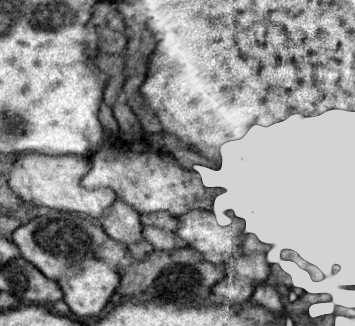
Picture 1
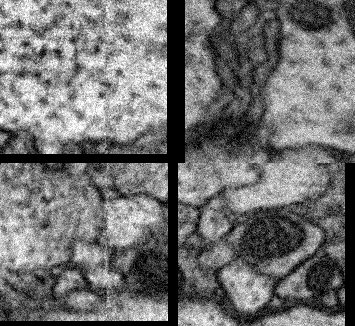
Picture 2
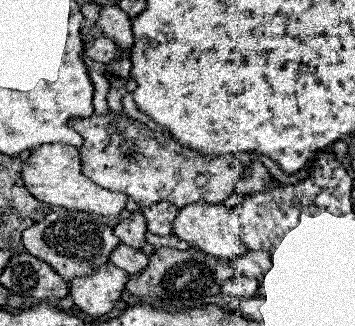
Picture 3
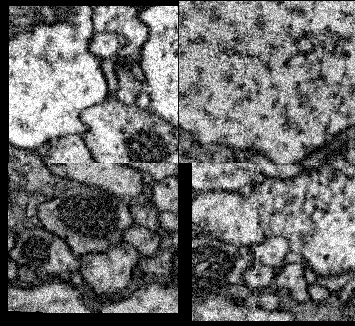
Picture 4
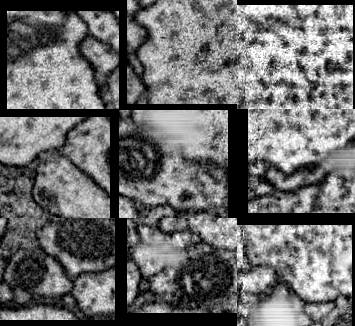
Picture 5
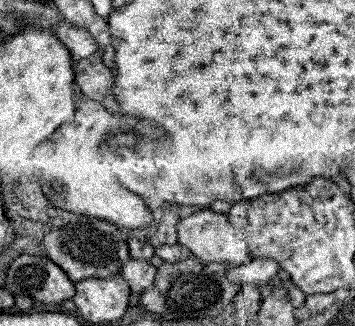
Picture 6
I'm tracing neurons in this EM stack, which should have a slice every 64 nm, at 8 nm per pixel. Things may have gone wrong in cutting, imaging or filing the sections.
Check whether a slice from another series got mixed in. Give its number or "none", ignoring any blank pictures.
none

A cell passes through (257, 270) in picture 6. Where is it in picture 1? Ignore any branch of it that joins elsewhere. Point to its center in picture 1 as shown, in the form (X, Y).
(256, 268)

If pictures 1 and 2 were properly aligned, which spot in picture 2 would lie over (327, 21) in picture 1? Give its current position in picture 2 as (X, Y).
(10, 12)

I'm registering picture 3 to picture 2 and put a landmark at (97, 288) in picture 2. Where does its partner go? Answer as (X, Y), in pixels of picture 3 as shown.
(247, 294)

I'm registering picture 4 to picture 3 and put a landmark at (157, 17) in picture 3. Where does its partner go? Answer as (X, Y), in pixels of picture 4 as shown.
(172, 12)

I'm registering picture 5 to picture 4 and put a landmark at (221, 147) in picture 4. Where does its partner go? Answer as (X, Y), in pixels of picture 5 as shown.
(215, 159)

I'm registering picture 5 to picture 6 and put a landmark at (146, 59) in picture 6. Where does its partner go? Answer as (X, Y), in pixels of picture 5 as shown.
(170, 56)

